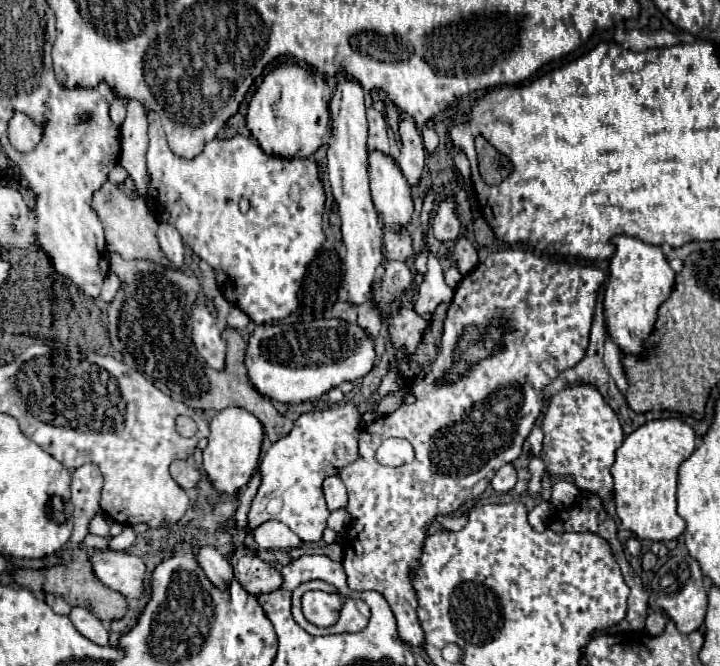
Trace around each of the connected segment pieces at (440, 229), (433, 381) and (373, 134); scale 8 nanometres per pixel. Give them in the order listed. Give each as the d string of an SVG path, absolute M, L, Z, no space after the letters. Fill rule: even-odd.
M452 195L446 197L444 203L438 203L436 213L432 217L432 235L438 241L454 241L460 233L460 217L456 211L456 201Z
M504 249L504 251L496 251L492 255L488 255L488 259L480 265L476 265L476 269L472 273L468 273L460 285L454 289L454 297L452 297L452 305L448 309L448 317L444 321L444 333L442 333L442 341L440 341L440 347L438 347L438 355L436 355L436 361L430 365L428 373L424 375L424 379L420 379L416 385L414 385L414 397L416 397L416 403L414 405L402 405L400 409L396 409L392 415L386 415L378 421L374 421L372 425L368 425L362 435L360 435L360 459L350 463L348 467L342 469L340 473L340 479L344 481L346 489L348 489L348 507L346 511L354 517L354 523L352 527L348 529L348 533L344 535L344 571L346 571L346 577L348 577L348 587L350 589L374 589L378 593L382 593L386 597L386 601L390 603L394 615L396 615L396 621L398 621L398 635L404 643L412 645L412 647L424 647L424 631L420 627L420 621L418 621L418 615L416 615L416 607L418 607L418 601L416 601L416 591L414 591L414 585L412 585L412 573L414 569L418 569L420 565L420 553L422 553L422 545L424 545L424 539L426 539L426 531L428 527L436 521L438 515L448 515L452 511L456 511L462 503L466 503L468 499L480 495L486 485L490 483L490 479L494 477L494 473L506 465L506 463L512 463L516 457L520 457L522 453L522 443L524 439L528 437L528 433L532 431L534 423L536 423L536 417L540 415L540 409L542 409L542 391L544 387L564 369L570 369L574 367L586 353L586 347L588 347L588 333L590 333L590 323L592 323L592 313L594 313L594 305L596 305L596 293L598 293L598 287L602 285L604 281L604 271L600 271L598 267L594 265L588 265L588 263L564 263L564 261L550 261L546 257L538 257L538 255L532 255L530 251L516 251L516 249ZM516 279L522 279L522 287L518 289L516 293ZM490 325L504 325L506 327L506 333L502 337L502 347L492 353L490 357L478 361L472 365L472 369L466 371L466 375L450 381L450 383L444 383L444 375L454 369L454 363L456 363L456 343L460 339L460 335L464 333L466 327L478 327L478 329L484 329L484 327L490 327ZM522 419L522 435L514 437L516 433L516 423ZM388 437L404 437L412 443L414 451L416 451L416 457L412 463L406 463L406 465L400 465L400 467L384 467L384 465L378 465L376 459L374 459L374 453L376 449L380 447L380 443Z
M368 107L368 151L380 151L392 157L390 145L388 145L388 135L386 135L386 121L384 115L378 113L374 107Z

